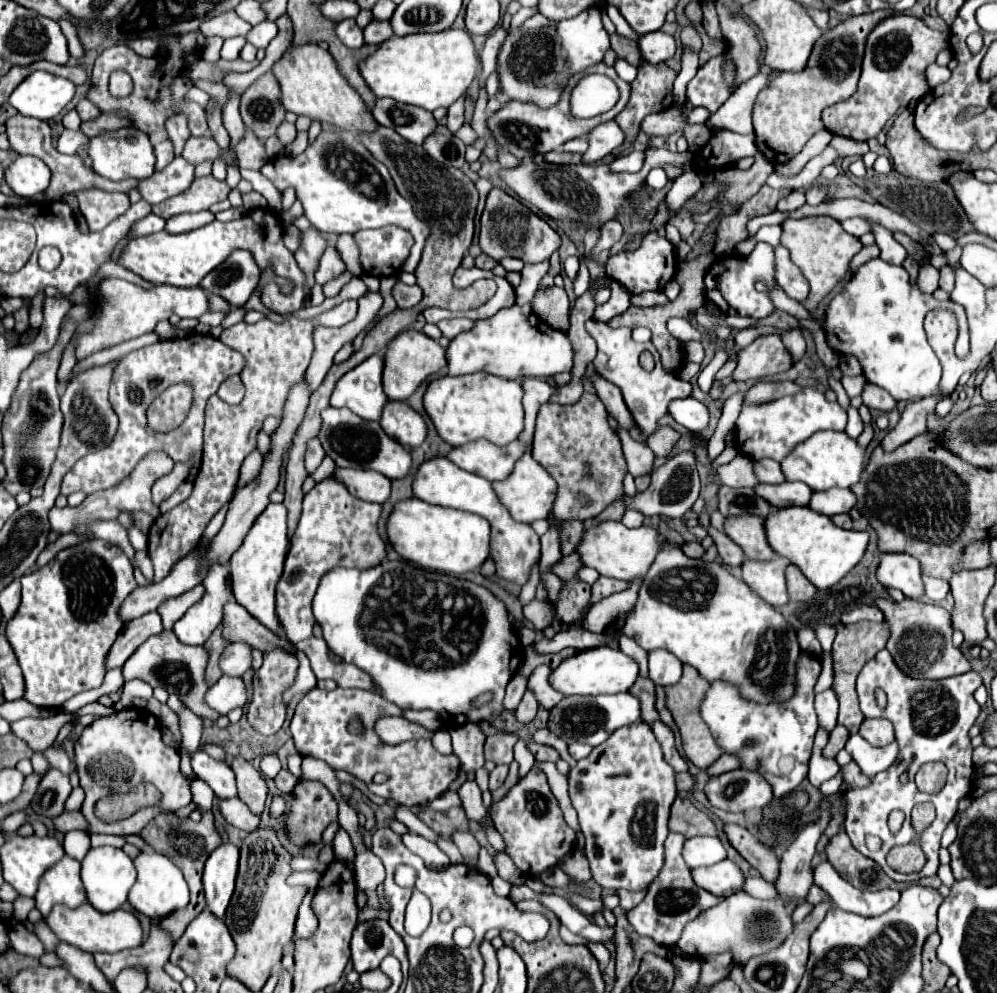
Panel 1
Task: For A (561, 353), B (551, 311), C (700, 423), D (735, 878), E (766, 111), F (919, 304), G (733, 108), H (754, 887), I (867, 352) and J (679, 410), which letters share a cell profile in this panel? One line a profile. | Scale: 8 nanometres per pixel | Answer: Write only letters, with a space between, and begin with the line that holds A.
A
B
C J
D
E
F I
G
H

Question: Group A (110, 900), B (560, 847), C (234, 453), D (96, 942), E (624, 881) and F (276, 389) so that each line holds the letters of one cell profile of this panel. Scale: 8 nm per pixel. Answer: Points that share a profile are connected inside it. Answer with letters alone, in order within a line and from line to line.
A
B
C F
D
E

